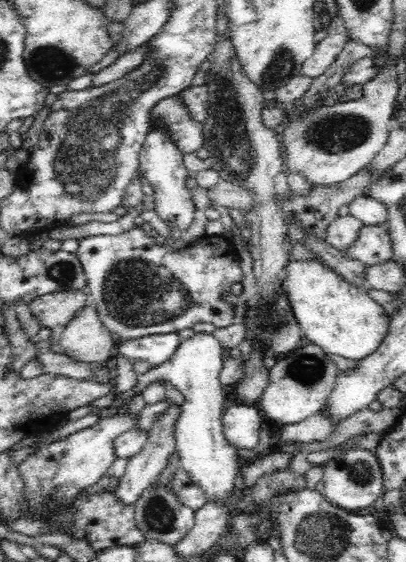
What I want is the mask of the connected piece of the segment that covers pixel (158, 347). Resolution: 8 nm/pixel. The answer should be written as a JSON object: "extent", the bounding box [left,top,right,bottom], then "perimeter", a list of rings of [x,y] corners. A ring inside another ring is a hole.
{"extent":[114,333,181,366],"perimeter":[[[178,333],[166,335],[151,335],[133,340],[121,340],[116,344],[114,354],[120,353],[127,357],[131,363],[134,361],[147,361],[152,366],[161,365],[177,351],[181,339]]]}

